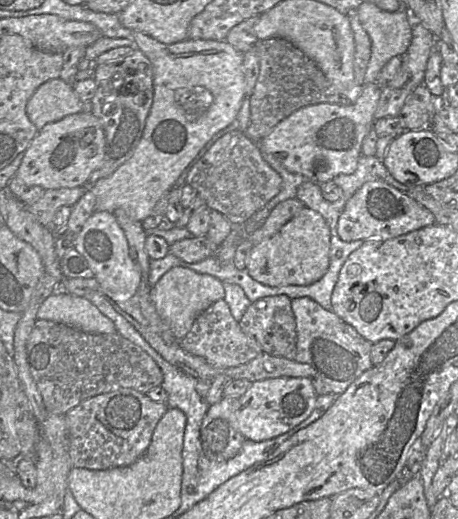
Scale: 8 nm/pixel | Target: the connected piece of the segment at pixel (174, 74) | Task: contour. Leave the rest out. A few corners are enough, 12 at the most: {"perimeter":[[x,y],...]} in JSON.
{"perimeter":[[132,39],[152,105],[131,157],[90,189],[142,223],[237,119],[226,40]]}

